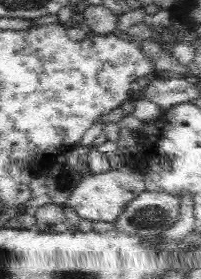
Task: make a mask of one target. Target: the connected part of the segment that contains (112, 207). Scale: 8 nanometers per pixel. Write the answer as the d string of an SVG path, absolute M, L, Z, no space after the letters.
M125 165L105 173L89 172L89 176L81 178L77 187L73 189L65 207L71 206L85 226L97 221L113 223L119 215L122 215L127 203L131 203L143 191L145 191L145 178L132 165Z

